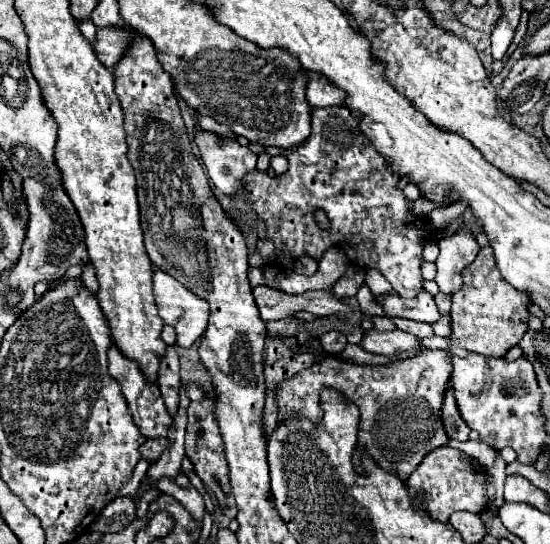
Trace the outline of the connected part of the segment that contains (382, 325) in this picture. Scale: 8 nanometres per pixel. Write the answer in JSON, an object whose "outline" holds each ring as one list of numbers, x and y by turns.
{"outline":[[371,315,369,317,373,321,373,329,377,331,393,331,395,329,395,323,391,317,377,317,377,315]]}

